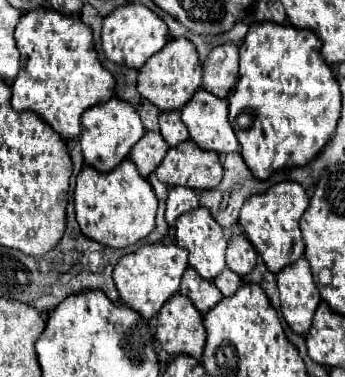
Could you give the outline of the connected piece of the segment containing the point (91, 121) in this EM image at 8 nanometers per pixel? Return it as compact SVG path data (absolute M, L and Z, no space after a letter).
M112 98L104 104L88 108L82 114L82 134L80 134L80 148L86 166L96 168L98 172L110 172L130 154L132 146L144 136L144 132L146 130L140 122L138 112L132 108L132 104L120 98Z

